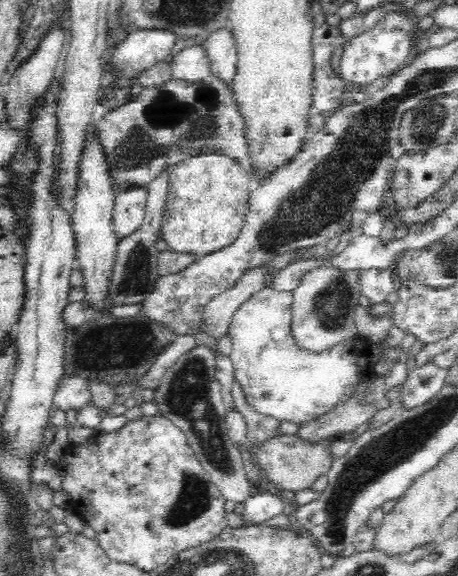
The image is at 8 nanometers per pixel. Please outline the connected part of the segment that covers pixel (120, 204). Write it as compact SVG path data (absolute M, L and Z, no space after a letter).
M144 187L116 191L110 227L118 242L141 228L144 219L145 195Z

